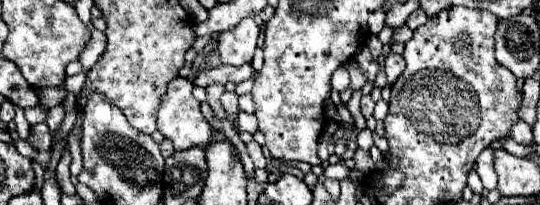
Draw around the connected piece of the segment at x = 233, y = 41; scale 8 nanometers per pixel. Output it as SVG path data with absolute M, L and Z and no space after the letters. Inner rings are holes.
M245 18L233 30L219 34L219 54L223 64L241 66L251 62L253 52L257 48L259 24L253 18Z

